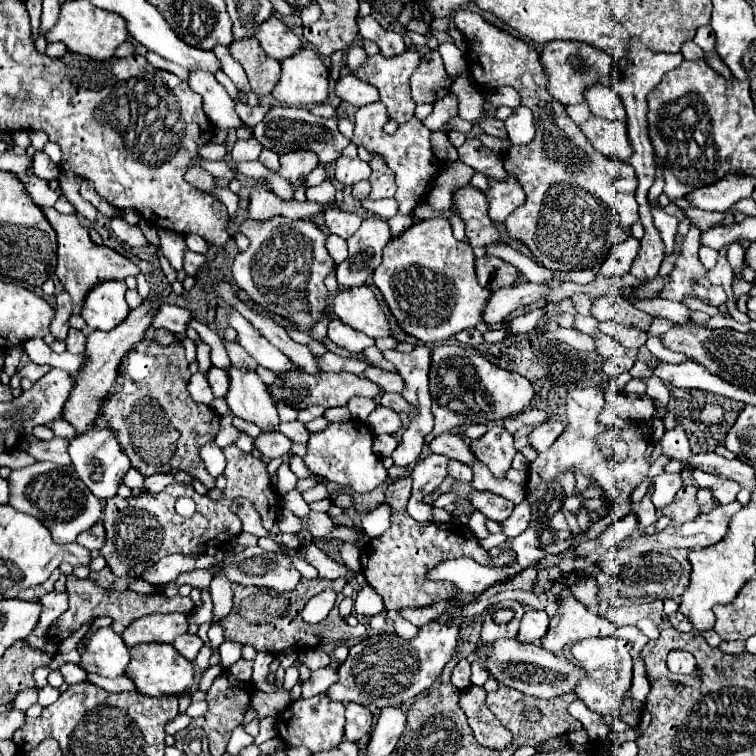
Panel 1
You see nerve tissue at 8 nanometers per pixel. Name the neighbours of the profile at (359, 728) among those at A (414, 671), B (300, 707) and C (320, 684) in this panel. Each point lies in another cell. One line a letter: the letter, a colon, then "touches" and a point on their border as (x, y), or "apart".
A: touches (357, 702)
B: touches (344, 721)
C: apart

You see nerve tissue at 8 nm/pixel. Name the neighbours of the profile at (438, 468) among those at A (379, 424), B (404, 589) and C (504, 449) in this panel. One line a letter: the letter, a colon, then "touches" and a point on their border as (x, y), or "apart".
A: apart
B: touches (411, 483)
C: apart

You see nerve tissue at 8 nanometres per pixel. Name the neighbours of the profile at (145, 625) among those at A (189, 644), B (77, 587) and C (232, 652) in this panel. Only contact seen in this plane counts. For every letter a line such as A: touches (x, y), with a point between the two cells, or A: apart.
A: touches (177, 636)
B: touches (151, 614)
C: apart

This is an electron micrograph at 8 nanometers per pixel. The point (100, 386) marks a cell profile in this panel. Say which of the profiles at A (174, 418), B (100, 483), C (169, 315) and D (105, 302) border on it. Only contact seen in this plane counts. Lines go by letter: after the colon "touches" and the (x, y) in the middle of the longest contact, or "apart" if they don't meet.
A: touches (115, 376)
B: touches (86, 431)
C: touches (151, 317)
D: touches (113, 326)

